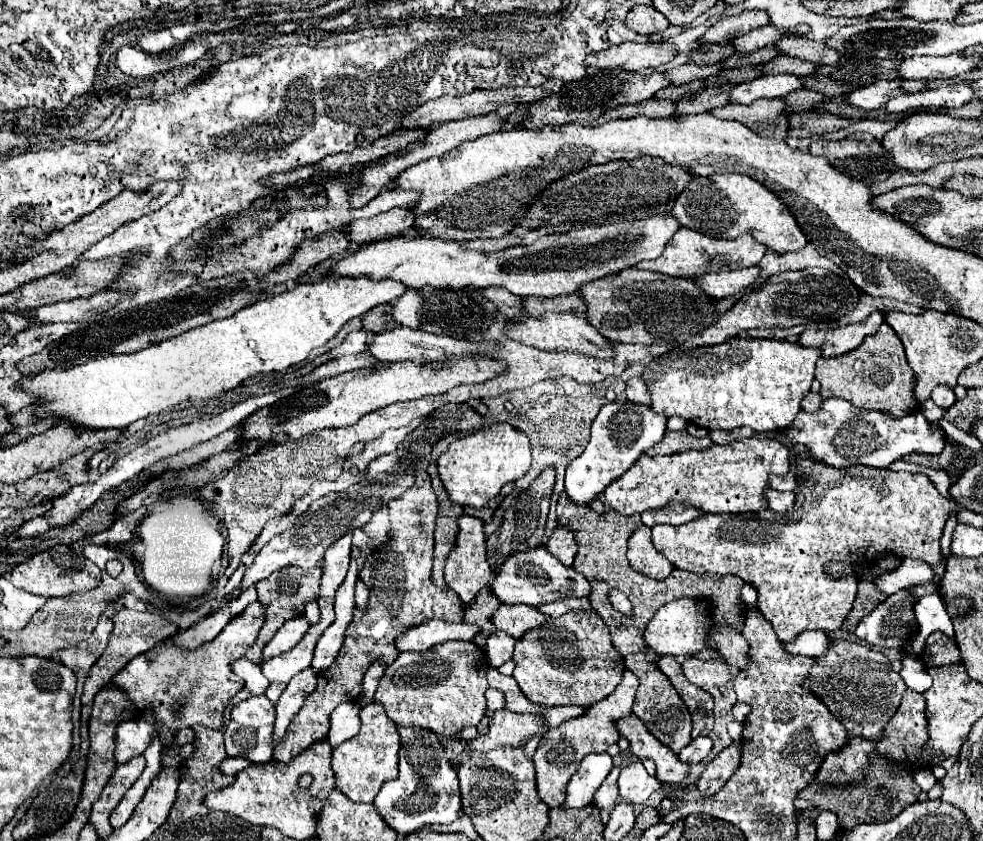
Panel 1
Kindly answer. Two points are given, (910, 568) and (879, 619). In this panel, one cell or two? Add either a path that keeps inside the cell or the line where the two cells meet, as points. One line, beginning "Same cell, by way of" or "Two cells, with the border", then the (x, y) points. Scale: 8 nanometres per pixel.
Two cells, with the border (888, 596), (894, 595), (895, 593), (897, 593), (897, 591), (902, 591), (903, 589), (909, 588)

